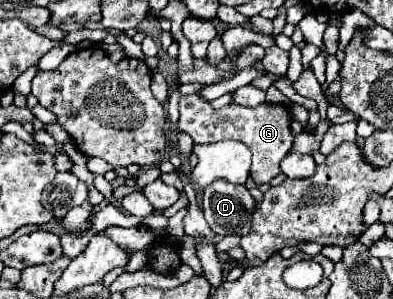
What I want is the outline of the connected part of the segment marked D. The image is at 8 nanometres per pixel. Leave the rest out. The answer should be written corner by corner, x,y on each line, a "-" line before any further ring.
217,180
203,192
203,214
209,228
219,236
247,236
255,200
245,186

